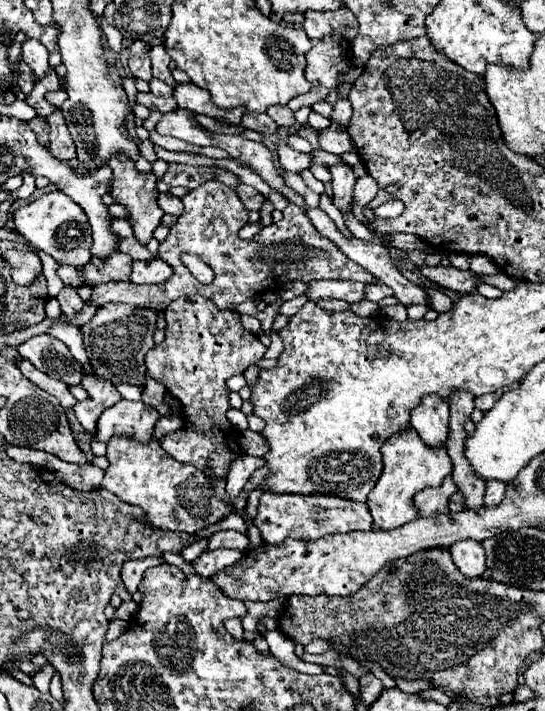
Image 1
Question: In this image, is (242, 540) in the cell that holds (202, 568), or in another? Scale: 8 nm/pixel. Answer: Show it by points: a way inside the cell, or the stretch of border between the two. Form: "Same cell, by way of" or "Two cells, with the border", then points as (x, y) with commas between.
Two cells, with the border (206, 551), (218, 550), (219, 548), (244, 551)

